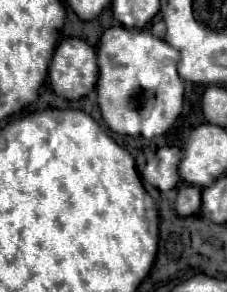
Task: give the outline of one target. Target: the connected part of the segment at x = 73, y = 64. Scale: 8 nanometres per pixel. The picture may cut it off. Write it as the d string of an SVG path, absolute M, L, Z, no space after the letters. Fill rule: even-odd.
M62 39L49 65L49 83L59 97L69 101L89 95L97 83L95 49L83 39Z

